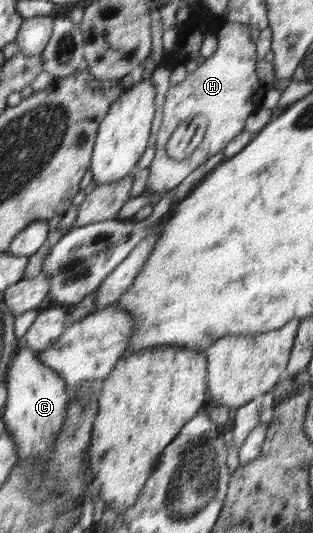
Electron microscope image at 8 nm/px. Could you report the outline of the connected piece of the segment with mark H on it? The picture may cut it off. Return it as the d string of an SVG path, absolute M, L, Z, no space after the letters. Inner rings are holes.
M228 23L222 25L215 36L217 37L215 53L197 66L196 70L187 75L182 82L170 85L166 92L162 106L164 116L162 116L162 126L158 130L154 160L149 166L146 192L164 195L172 191L192 174L195 168L218 152L224 151L235 136L245 130L247 118L261 107L261 95L265 86L257 77L255 67L257 48L250 38L250 29L243 24ZM199 115L208 117L204 140L198 144L198 148L192 152L190 158L184 160L168 158L166 144L170 135L183 121Z

